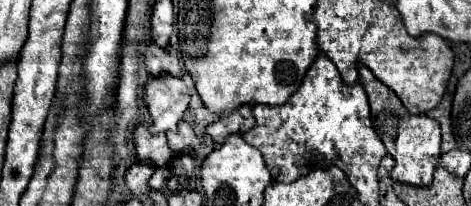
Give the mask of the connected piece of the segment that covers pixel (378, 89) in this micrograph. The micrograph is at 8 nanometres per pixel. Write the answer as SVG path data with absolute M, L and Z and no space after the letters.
M360 63L358 71L360 71L360 85L368 93L374 129L376 129L378 137L382 139L382 143L386 145L388 153L396 161L390 177L394 181L410 183L410 185L418 185L418 187L430 185L432 173L440 159L440 125L438 125L438 121L428 115L410 115L406 111L406 107L402 105L402 101L396 97L396 93L392 89L388 89L382 81L378 81L366 65Z

